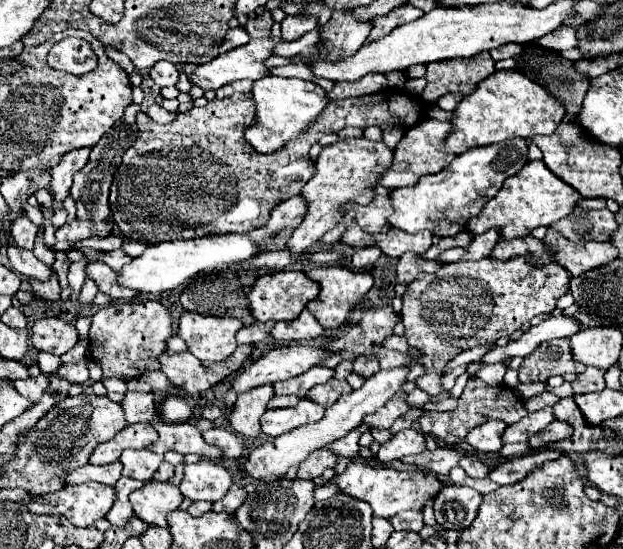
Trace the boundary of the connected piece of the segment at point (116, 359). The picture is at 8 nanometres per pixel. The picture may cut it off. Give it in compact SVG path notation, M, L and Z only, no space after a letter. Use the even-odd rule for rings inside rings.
M117 302L109 304L107 308L101 308L93 314L93 324L89 330L91 338L91 356L101 362L103 378L137 378L145 374L147 370L161 370L159 366L159 354L167 350L167 338L173 334L173 320L169 310L161 302Z

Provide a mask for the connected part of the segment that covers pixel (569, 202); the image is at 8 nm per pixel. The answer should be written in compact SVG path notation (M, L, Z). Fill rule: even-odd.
M541 160L527 162L517 174L507 178L503 188L487 202L487 206L483 206L479 216L467 222L467 230L473 234L483 234L491 228L501 228L505 240L521 238L527 236L537 226L551 226L557 220L567 218L577 208L577 202L581 198L583 196L577 190L571 190L567 182L549 172L545 162Z

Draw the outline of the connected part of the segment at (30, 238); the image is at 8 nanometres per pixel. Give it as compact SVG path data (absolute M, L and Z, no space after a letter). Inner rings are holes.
M23 212L23 214L13 222L11 232L13 232L13 236L15 236L17 246L31 250L33 244L35 244L35 234L39 232L39 226L33 224L33 222L27 218L27 214Z

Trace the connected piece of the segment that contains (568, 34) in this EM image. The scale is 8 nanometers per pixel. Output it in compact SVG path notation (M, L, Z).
M561 26L559 30L535 40L535 44L547 50L559 50L559 52L579 48L579 36L575 34L575 30L579 30L579 26Z

